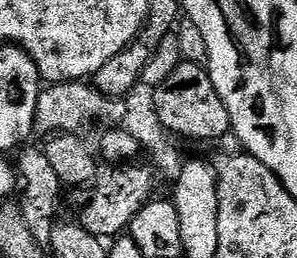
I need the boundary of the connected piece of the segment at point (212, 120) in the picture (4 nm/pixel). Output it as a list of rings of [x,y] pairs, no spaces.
[[[182,61],[175,73],[156,87],[154,93],[155,108],[159,121],[174,137],[182,135],[185,139],[221,139],[231,131],[227,105],[219,97],[215,85],[211,81],[208,70],[197,63]]]

